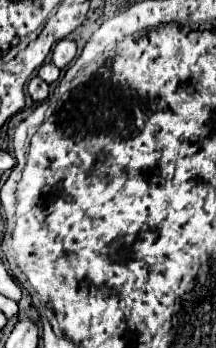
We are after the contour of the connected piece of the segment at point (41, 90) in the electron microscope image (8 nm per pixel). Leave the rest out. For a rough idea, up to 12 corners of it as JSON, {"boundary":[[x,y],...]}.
{"boundary":[[39,76],[31,78],[27,90],[37,102],[49,96],[49,84]]}

